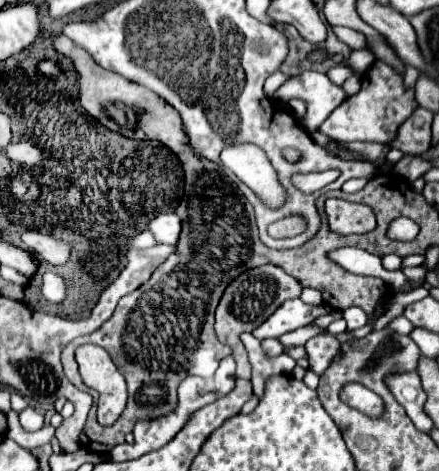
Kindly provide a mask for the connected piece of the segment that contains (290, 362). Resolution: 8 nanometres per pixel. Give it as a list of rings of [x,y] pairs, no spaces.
[[[243,334],[241,336],[247,352],[249,352],[249,360],[253,364],[253,392],[255,396],[261,400],[263,398],[263,392],[265,392],[265,382],[271,378],[271,376],[281,376],[281,374],[291,374],[291,370],[295,368],[295,360],[287,354],[281,354],[281,356],[267,356],[261,348],[261,342],[253,336],[253,334]]]

